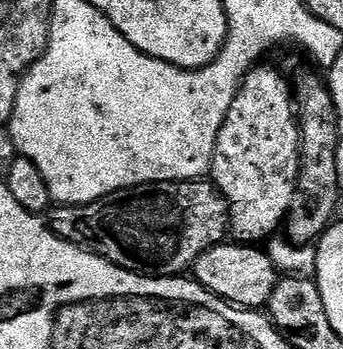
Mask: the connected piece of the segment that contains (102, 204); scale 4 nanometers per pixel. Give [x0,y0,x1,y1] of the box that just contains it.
[47,178,231,278]

